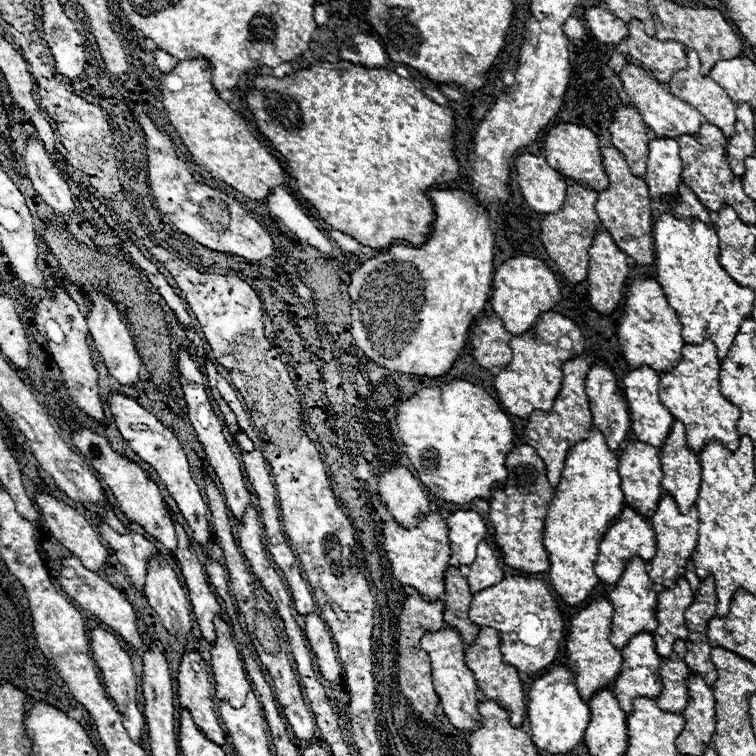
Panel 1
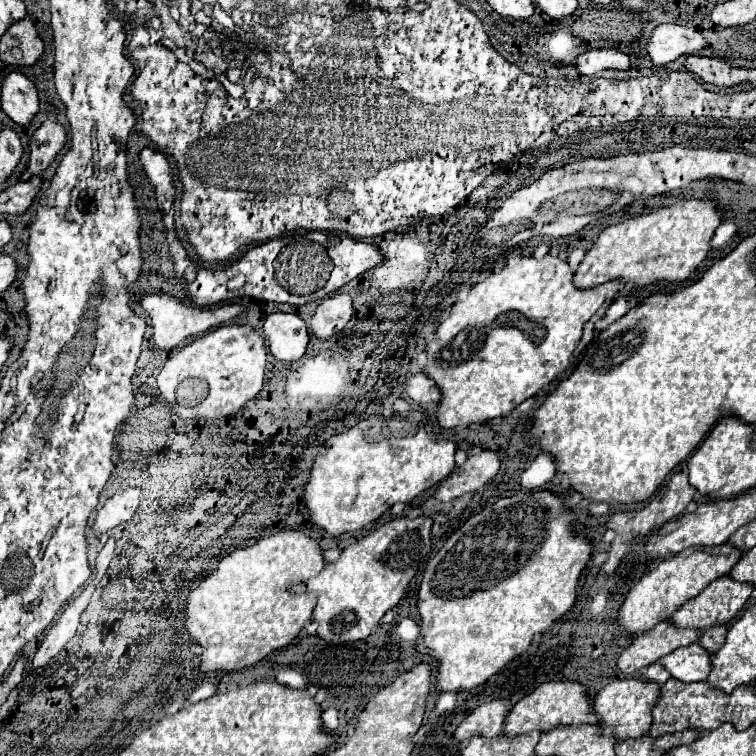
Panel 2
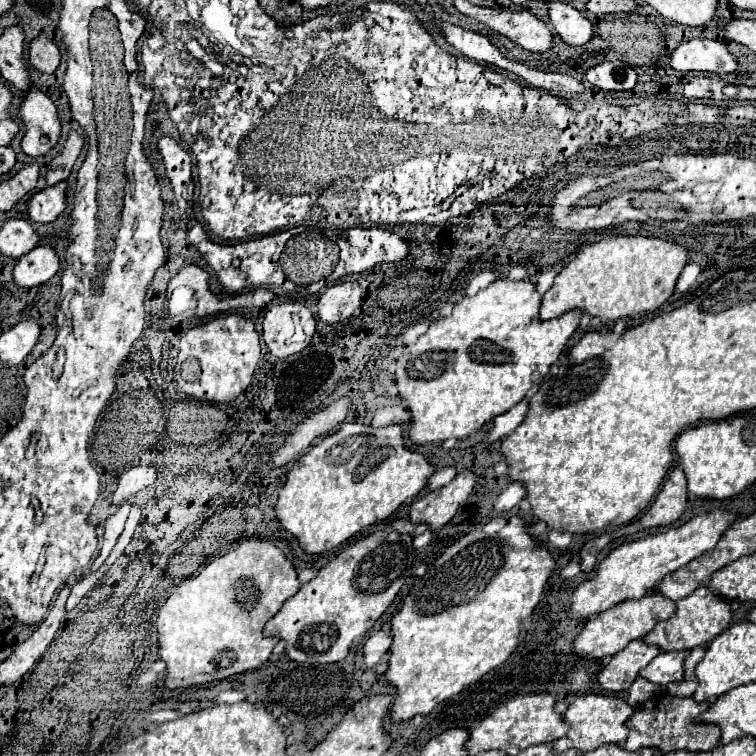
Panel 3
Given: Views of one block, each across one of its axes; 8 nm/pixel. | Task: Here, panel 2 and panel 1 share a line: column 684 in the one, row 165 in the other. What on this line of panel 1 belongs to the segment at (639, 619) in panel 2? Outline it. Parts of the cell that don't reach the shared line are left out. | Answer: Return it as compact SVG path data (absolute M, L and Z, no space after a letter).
M560 122L556 126L552 126L546 136L544 136L544 148L546 148L546 160L548 164L558 170L564 178L570 180L578 180L582 186L590 188L590 190L606 190L608 186L608 176L602 168L602 158L600 158L600 140L598 136L584 126L578 124L566 124Z

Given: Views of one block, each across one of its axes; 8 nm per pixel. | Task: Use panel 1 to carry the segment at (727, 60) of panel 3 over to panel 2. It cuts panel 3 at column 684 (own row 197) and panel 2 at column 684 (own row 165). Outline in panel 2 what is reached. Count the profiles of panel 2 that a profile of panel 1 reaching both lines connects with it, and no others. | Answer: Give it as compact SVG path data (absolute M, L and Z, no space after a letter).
M660 24L654 28L646 50L656 66L664 66L678 56L696 54L704 46L706 42L698 30L682 24Z

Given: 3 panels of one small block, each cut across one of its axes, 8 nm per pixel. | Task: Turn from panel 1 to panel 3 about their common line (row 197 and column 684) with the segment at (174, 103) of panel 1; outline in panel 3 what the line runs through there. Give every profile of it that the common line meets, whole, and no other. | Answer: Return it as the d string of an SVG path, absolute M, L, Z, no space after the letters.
M614 236L588 244L544 294L540 320L558 318L574 308L584 308L584 312L602 320L618 320L656 310L672 296L686 264L688 250L684 246L656 236Z

